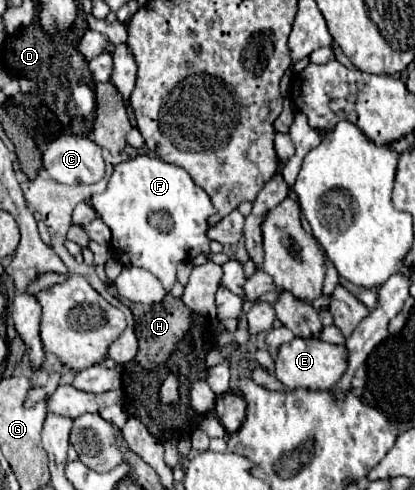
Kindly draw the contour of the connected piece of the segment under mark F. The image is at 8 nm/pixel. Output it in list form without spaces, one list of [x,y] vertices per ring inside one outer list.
[[[137,155],[135,159],[129,159],[125,163],[119,163],[109,177],[109,185],[101,195],[91,197],[91,207],[97,211],[97,215],[109,225],[113,239],[113,257],[121,265],[133,265],[149,271],[155,275],[165,291],[171,291],[175,285],[175,269],[181,261],[191,261],[199,253],[209,255],[209,243],[211,239],[207,237],[209,231],[209,217],[215,213],[209,195],[193,183],[189,173],[173,163],[165,163],[159,157],[147,157],[147,155]]]

